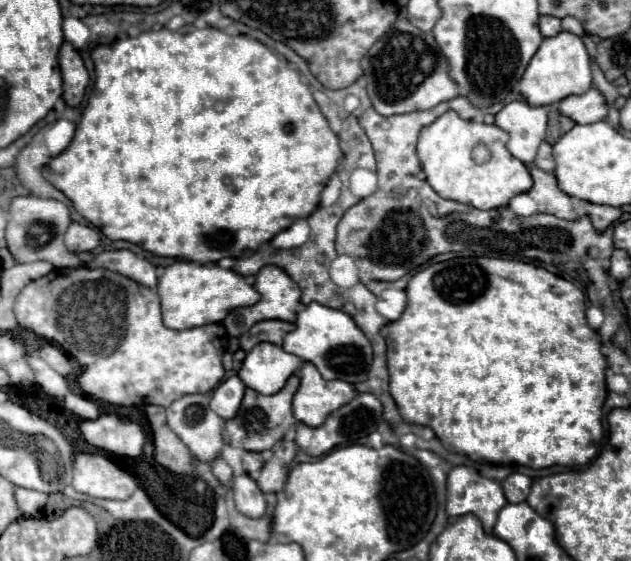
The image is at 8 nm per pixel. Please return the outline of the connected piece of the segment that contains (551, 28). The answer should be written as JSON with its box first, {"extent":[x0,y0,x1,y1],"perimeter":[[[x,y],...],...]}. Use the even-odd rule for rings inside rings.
{"extent":[539,16,561,38],"perimeter":[[[541,16],[539,18],[539,28],[541,28],[541,34],[545,38],[547,36],[557,36],[561,32],[561,20],[553,18],[553,16]]]}

